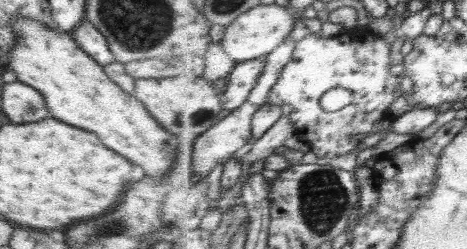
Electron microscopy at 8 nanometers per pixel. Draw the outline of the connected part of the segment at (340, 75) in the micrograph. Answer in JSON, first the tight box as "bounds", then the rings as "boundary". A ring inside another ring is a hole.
{"bounds":[269,29,406,159],"boundary":[[[368,29],[344,30],[333,38],[322,37],[318,33],[309,34],[299,42],[294,59],[284,67],[279,82],[271,91],[269,103],[279,106],[286,105],[286,103],[293,105],[293,111],[290,114],[292,123],[296,123],[299,136],[309,144],[311,152],[318,159],[324,157],[340,159],[340,156],[360,149],[364,139],[374,135],[378,122],[390,117],[388,111],[392,103],[406,95],[402,89],[403,76],[390,73],[390,69],[394,67],[390,55],[392,55],[390,40],[370,33]],[[337,87],[349,89],[353,94],[353,103],[340,111],[328,112],[321,104],[322,98],[328,91]]]}

